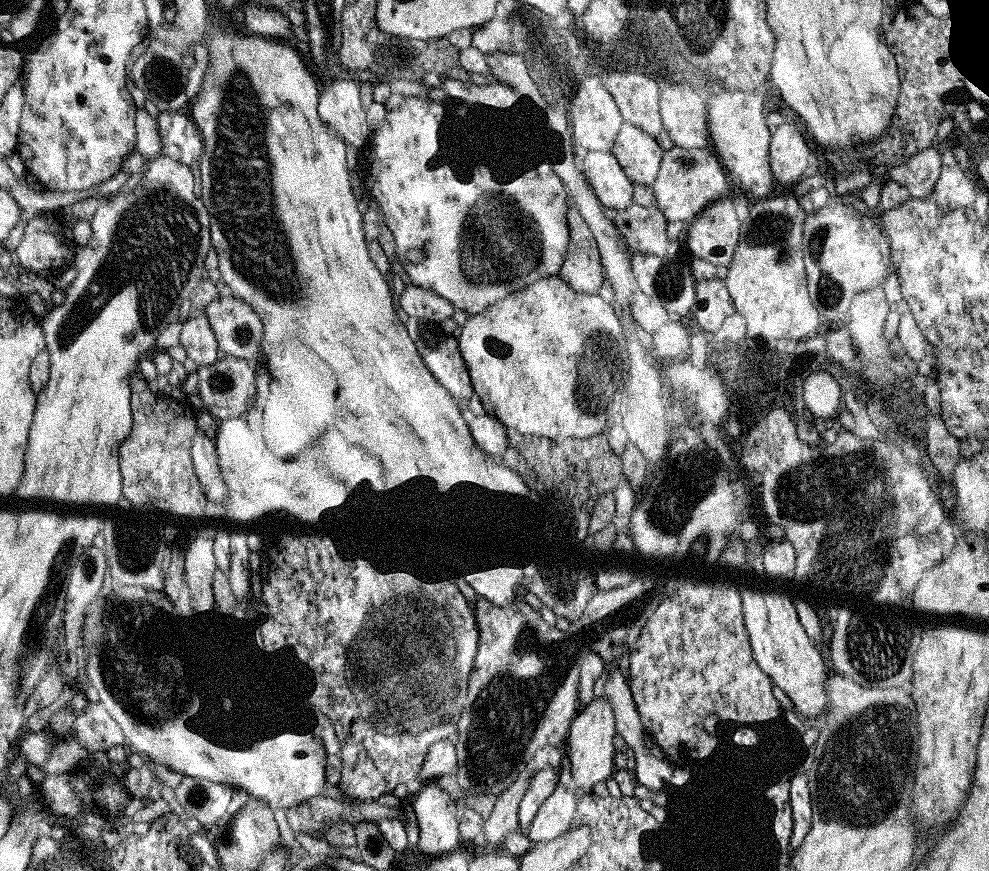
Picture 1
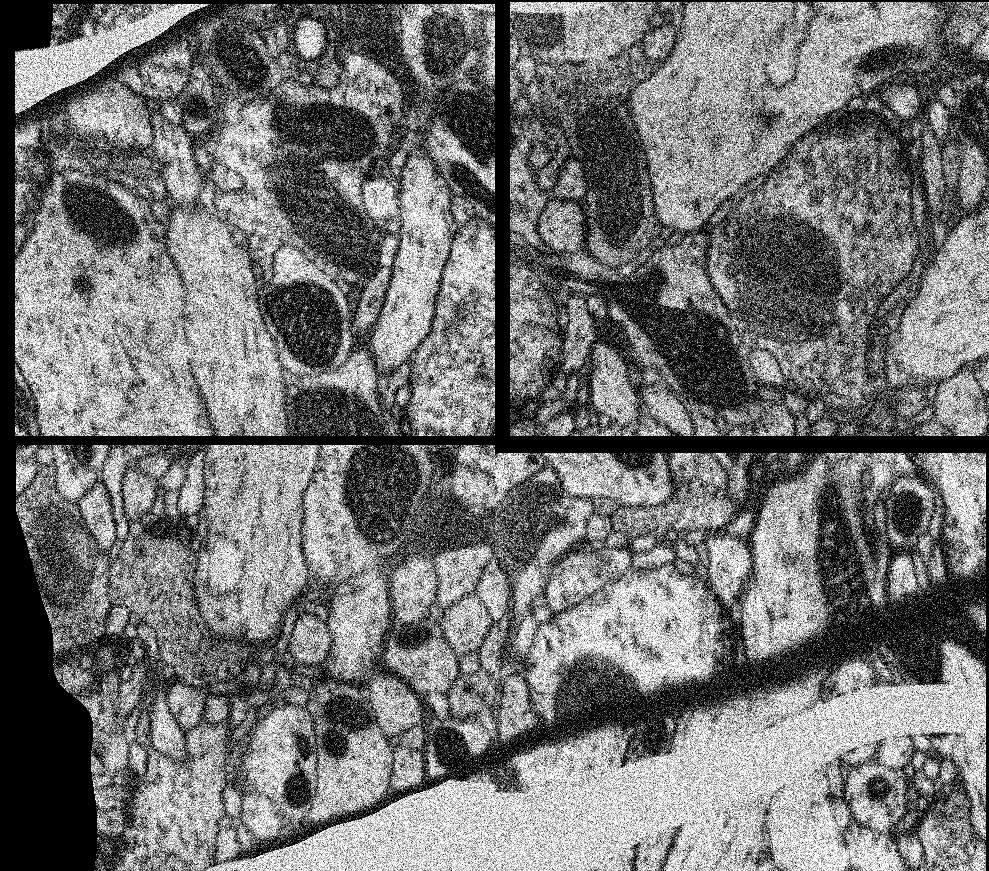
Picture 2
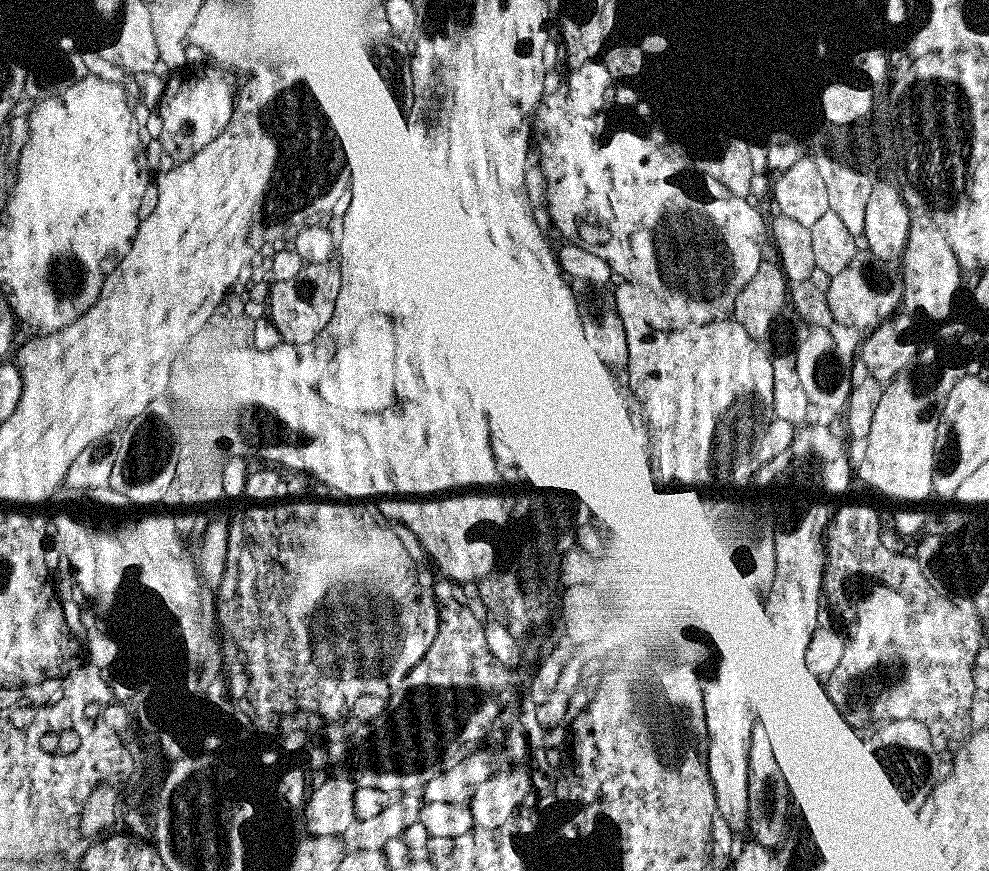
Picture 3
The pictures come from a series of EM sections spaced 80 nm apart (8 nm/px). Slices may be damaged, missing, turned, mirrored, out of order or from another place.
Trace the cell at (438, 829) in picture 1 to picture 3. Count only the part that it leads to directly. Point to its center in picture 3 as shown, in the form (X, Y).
(328, 812)

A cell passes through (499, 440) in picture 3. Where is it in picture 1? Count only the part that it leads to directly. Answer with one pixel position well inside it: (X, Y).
(486, 433)

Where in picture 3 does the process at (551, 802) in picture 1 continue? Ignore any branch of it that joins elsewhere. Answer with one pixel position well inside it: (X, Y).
(448, 821)

